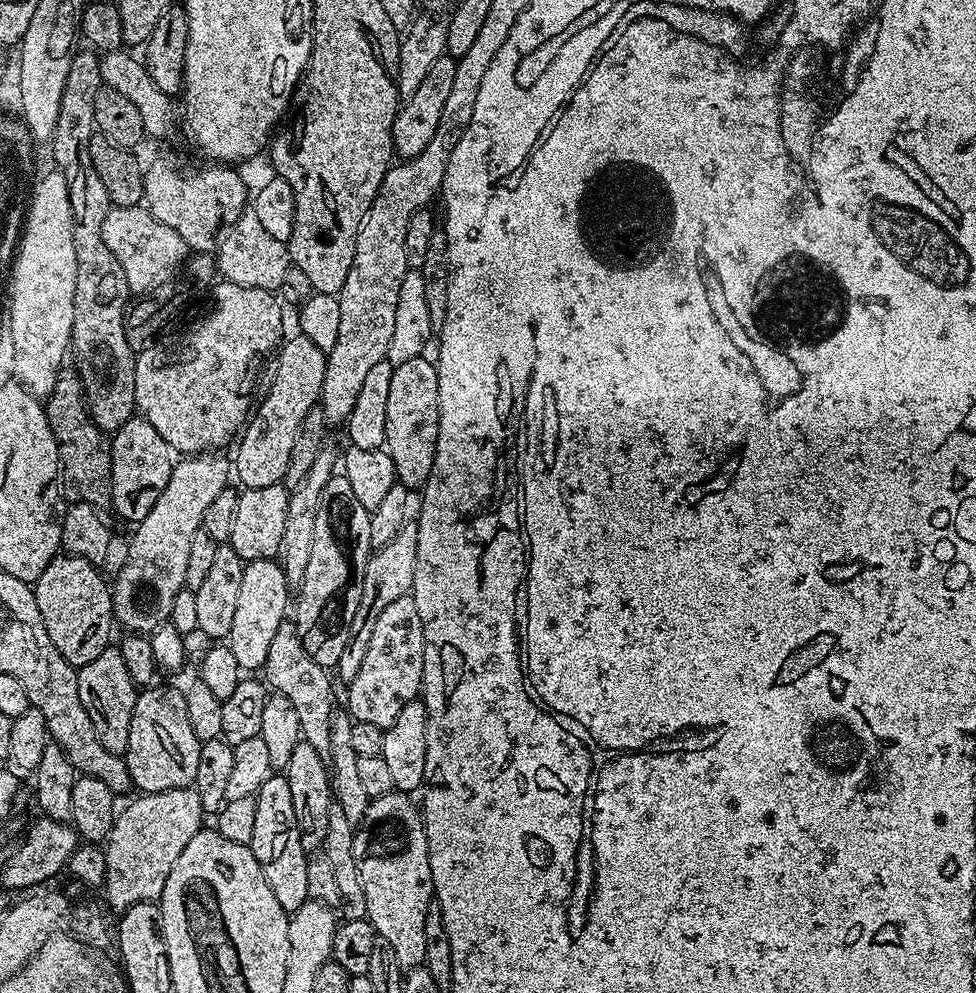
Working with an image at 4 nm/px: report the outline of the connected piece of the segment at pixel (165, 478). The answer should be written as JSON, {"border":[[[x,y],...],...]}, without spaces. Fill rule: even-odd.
{"border":[[[136,414],[114,433],[110,440],[112,446],[112,502],[111,507],[124,520],[139,522],[154,510],[158,494],[166,490],[174,463],[174,453],[168,444],[150,426],[143,416]]]}

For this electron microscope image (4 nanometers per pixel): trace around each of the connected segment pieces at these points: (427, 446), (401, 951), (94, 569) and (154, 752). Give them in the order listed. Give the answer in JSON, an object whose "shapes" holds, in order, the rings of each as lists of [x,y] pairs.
{"shapes":[[[[427,355],[410,358],[410,362],[402,362],[392,369],[390,378],[390,398],[386,401],[386,438],[384,448],[394,462],[397,481],[413,490],[423,489],[430,478],[430,470],[434,470],[434,454],[438,442],[438,426],[440,425],[440,399],[438,398],[438,374],[436,365]]],[[[395,790],[371,797],[366,814],[354,831],[354,862],[362,878],[362,890],[366,890],[366,918],[377,936],[390,942],[398,966],[405,970],[421,967],[426,958],[426,914],[434,900],[424,817],[417,801],[415,804],[412,799],[409,793]]],[[[58,554],[42,570],[42,574],[34,581],[34,591],[38,602],[38,614],[42,614],[42,622],[46,626],[46,634],[50,634],[50,642],[70,662],[73,666],[79,666],[86,662],[94,662],[102,650],[109,647],[108,635],[114,629],[114,617],[112,615],[112,590],[109,581],[104,581],[100,577],[101,569],[95,564],[91,564],[86,558]]],[[[145,687],[137,695],[134,702],[134,714],[130,718],[130,742],[126,742],[126,750],[123,755],[126,766],[130,770],[133,785],[137,789],[140,787],[139,791],[144,794],[193,787],[198,774],[198,754],[202,743],[190,726],[184,692],[176,688],[156,687]]]]}

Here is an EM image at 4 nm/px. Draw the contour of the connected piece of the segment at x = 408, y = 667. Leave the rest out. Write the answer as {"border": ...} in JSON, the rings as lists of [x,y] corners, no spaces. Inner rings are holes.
{"border":[[[409,594],[390,602],[374,622],[374,635],[366,650],[362,670],[354,682],[346,685],[348,705],[346,711],[355,722],[371,722],[379,728],[394,726],[402,706],[421,695],[424,687],[424,631],[418,605]]]}

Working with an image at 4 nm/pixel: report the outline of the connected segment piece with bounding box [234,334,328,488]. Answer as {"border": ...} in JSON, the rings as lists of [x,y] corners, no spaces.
{"border":[[[301,334],[290,336],[279,345],[276,373],[260,409],[257,412],[255,409],[235,445],[234,476],[241,480],[244,488],[274,486],[283,481],[290,466],[290,452],[298,439],[298,430],[309,410],[317,407],[320,398],[328,357],[310,338]]]}

